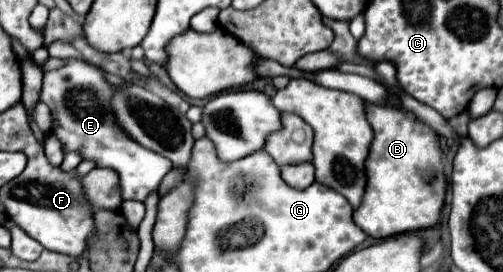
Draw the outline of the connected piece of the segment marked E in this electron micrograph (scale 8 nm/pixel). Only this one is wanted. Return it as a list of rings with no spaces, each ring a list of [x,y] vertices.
[[[68,58],[62,68],[44,74],[40,102],[52,110],[54,122],[50,132],[60,140],[64,154],[78,152],[82,160],[92,160],[98,168],[116,170],[122,200],[144,200],[152,190],[158,190],[160,180],[172,168],[172,162],[154,150],[132,142],[132,138],[116,126],[116,118],[112,118],[110,108],[112,94],[114,86],[98,66],[78,58]]]

